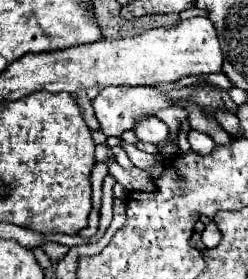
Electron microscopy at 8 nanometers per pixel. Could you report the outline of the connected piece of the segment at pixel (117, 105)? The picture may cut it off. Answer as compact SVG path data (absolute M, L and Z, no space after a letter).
M106 87L92 101L92 107L96 109L96 119L100 123L100 131L104 135L120 137L124 131L134 127L136 119L142 113L154 115L158 109L170 107L170 99L160 89L156 89L156 87Z

